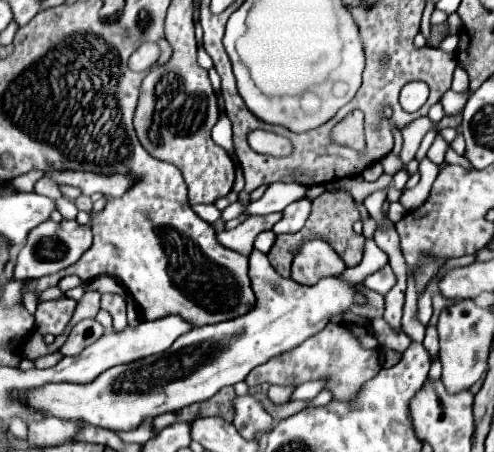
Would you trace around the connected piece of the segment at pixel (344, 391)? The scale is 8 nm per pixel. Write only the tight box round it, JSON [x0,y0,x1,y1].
[246,322,382,402]

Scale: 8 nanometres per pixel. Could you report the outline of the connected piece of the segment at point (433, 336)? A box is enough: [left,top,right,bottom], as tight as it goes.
[424,326,438,356]

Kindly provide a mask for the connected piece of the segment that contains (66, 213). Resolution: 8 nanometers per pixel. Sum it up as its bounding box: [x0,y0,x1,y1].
[56,198,78,218]

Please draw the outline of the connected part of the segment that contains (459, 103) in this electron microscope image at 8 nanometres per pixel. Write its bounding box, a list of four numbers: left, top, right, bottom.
[442,90,468,114]

